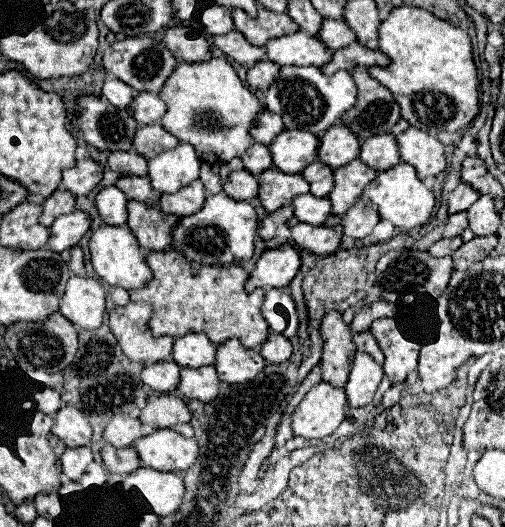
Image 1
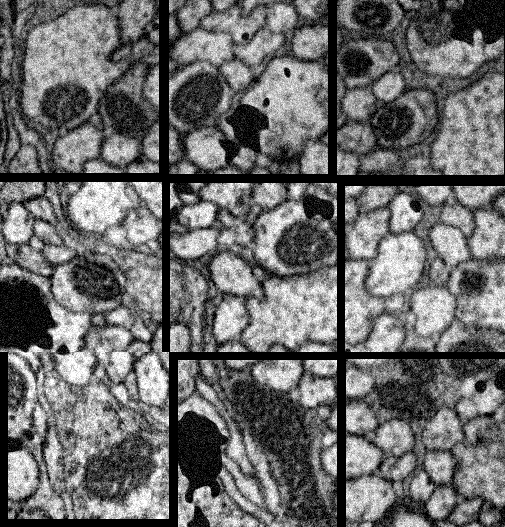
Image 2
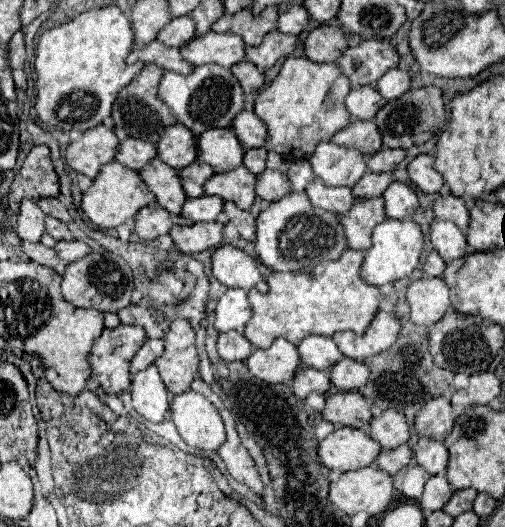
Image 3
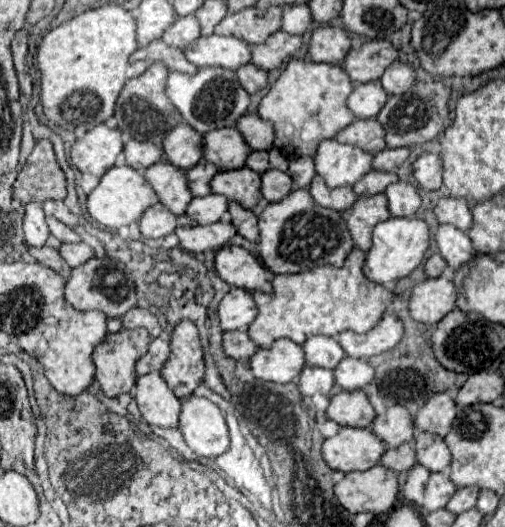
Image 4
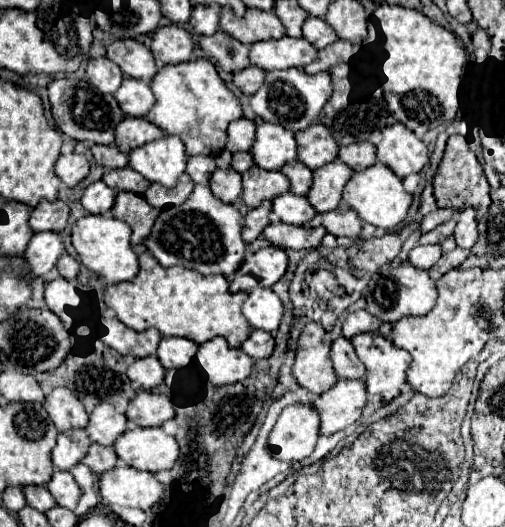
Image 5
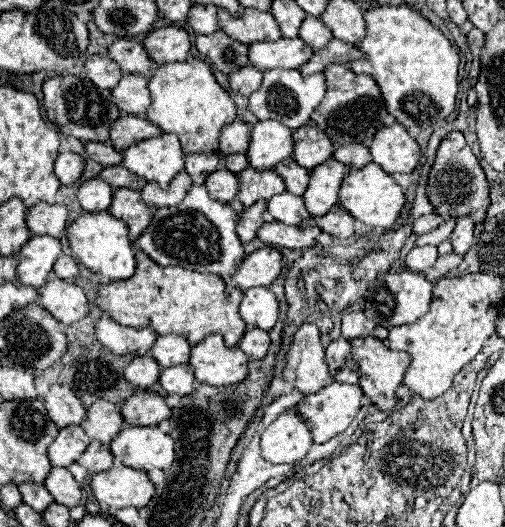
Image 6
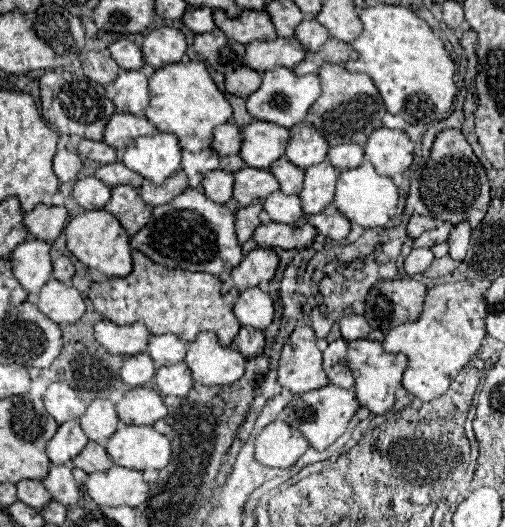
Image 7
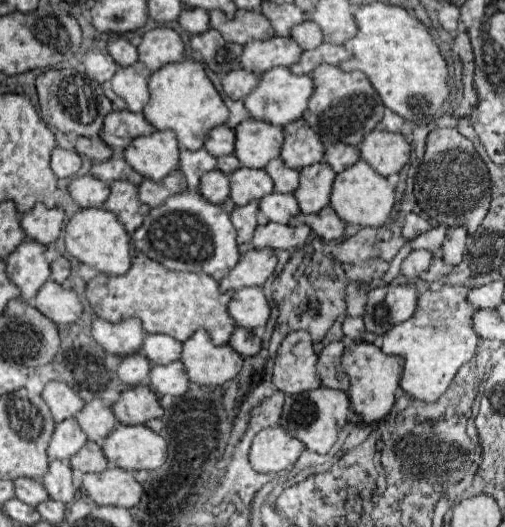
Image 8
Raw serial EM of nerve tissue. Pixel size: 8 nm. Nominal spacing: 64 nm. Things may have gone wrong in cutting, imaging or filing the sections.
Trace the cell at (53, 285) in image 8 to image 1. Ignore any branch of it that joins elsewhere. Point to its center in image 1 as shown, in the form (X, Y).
(84, 305)

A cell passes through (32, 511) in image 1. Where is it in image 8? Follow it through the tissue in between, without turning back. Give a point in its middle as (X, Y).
(4, 491)

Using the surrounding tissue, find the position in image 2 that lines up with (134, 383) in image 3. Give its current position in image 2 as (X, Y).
(141, 375)

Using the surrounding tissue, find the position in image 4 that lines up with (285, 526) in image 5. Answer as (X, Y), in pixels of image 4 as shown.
(219, 526)

